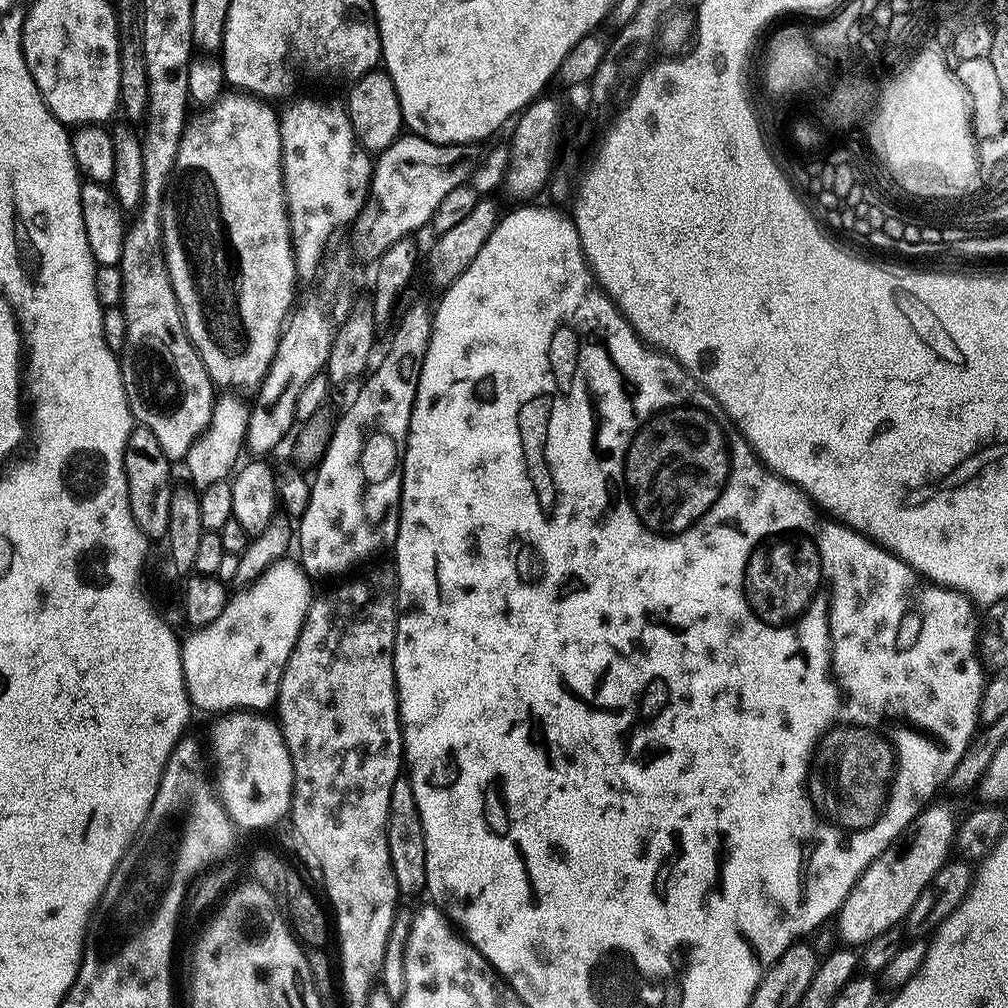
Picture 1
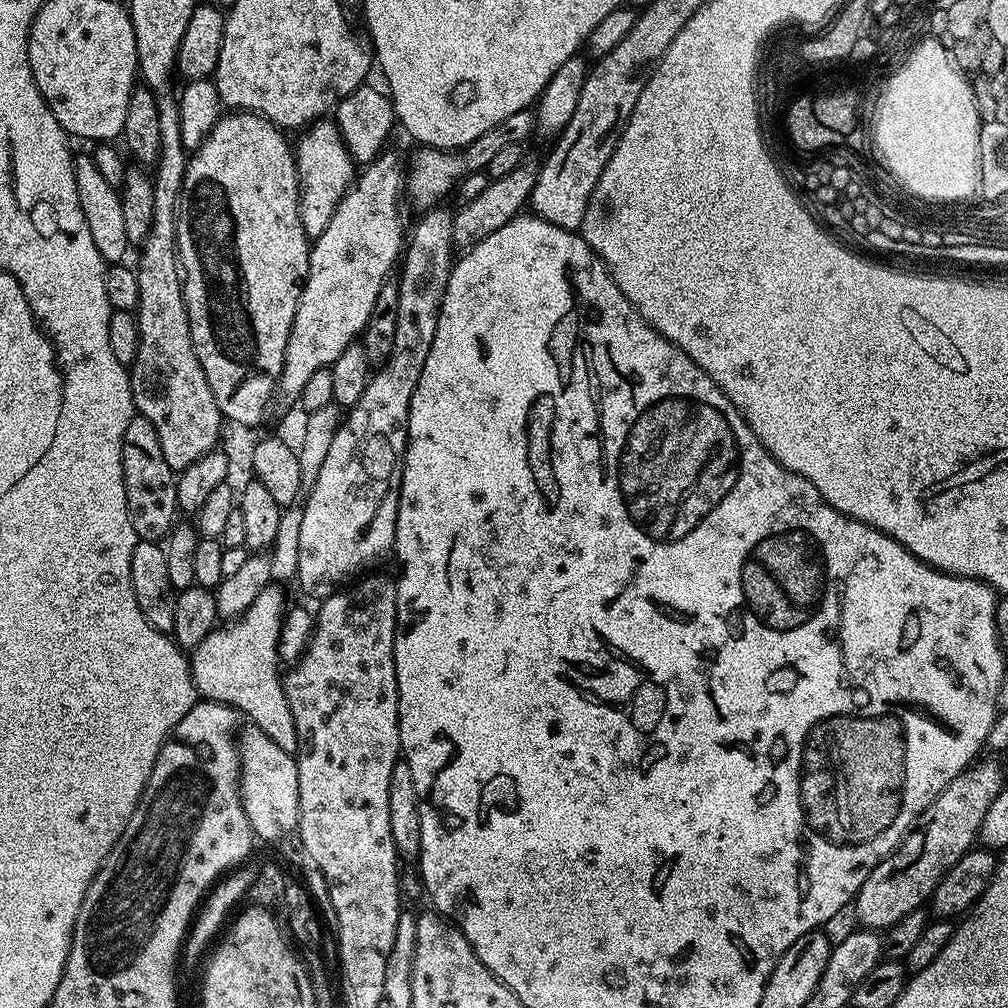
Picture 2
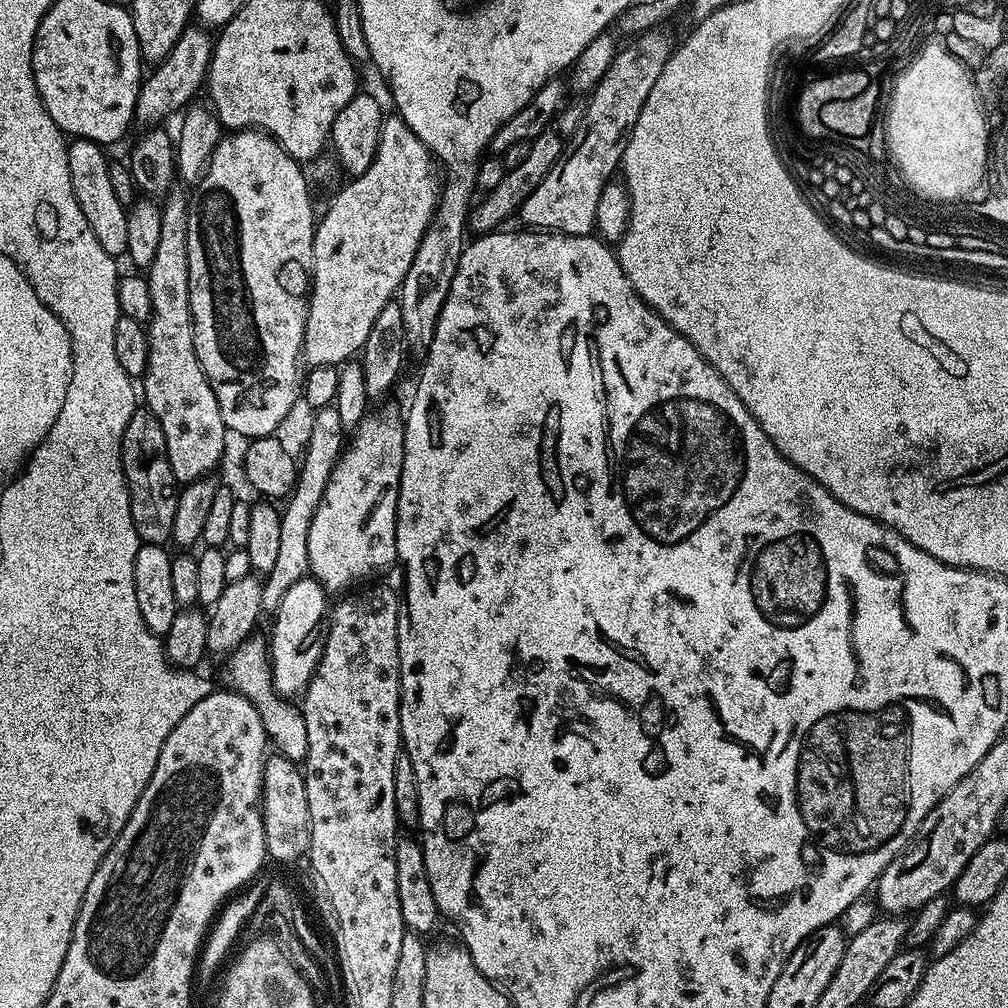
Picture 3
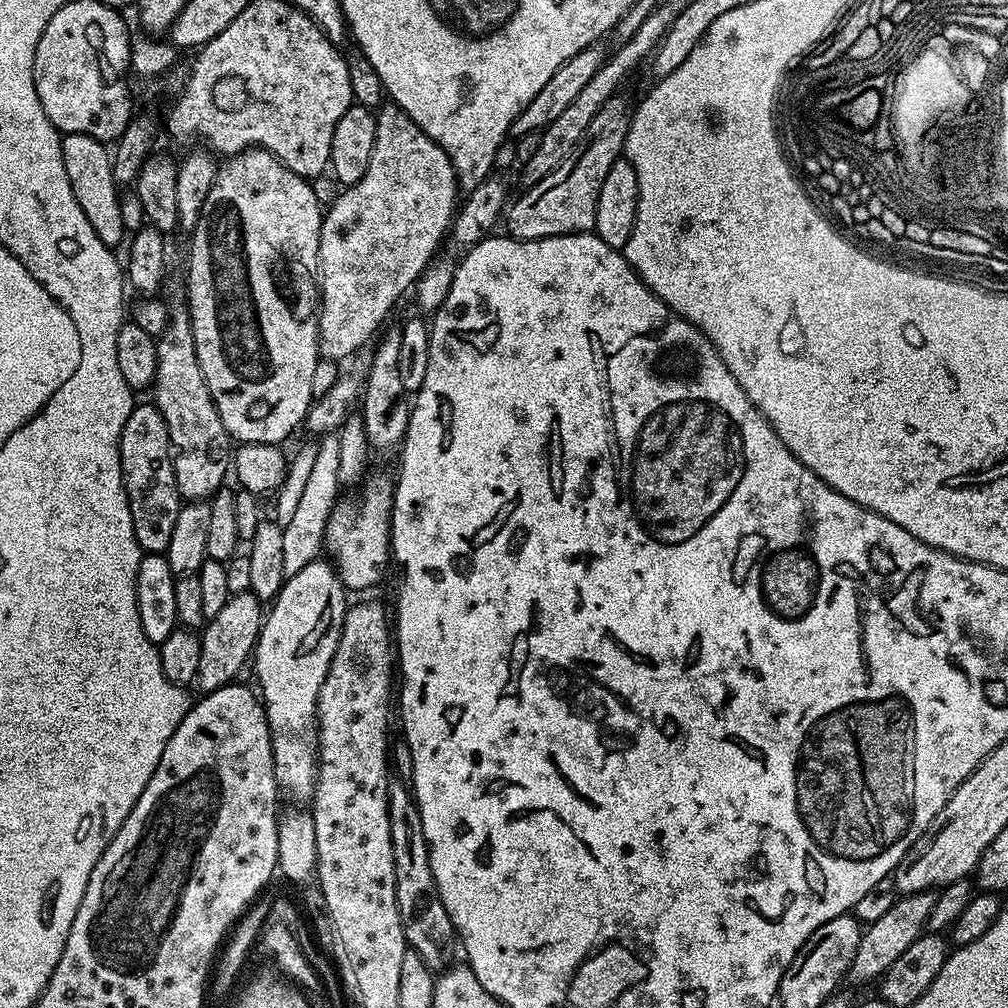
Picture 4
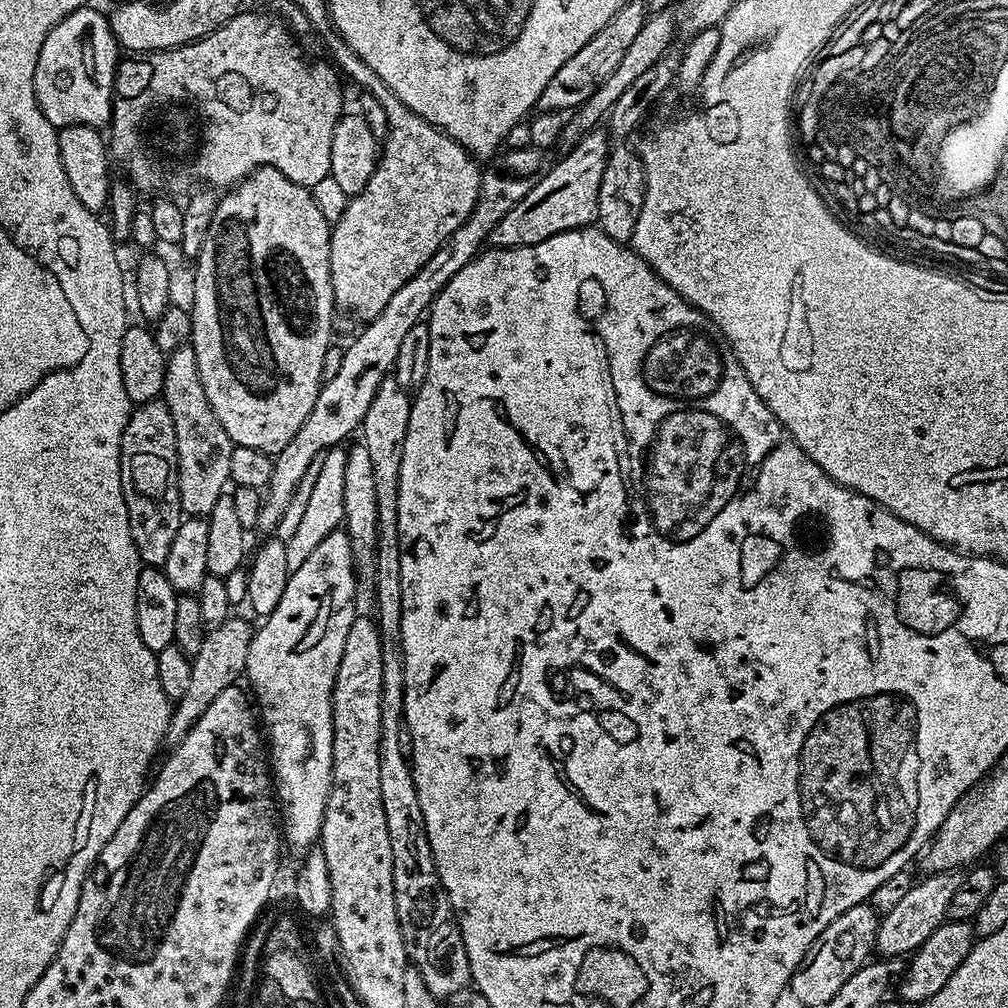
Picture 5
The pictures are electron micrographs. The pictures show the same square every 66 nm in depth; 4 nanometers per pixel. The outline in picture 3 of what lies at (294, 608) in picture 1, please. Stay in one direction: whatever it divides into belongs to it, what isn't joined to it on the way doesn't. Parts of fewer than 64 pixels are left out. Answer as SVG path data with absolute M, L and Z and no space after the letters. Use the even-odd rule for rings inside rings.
M260 634L249 636L233 652L228 653L226 663L228 663L227 687L245 696L254 706L254 710L258 710L271 747L288 760L303 762L308 753L304 714L299 707L294 708L289 699L276 693L276 687L272 681L272 657L269 641L265 637L263 640Z

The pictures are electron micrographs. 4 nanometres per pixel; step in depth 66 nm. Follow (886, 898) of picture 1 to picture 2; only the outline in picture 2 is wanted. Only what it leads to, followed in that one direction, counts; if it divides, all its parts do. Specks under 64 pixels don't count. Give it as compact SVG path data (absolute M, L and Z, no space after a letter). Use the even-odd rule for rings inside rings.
M988 760L985 764L980 763L973 763L971 767L952 779L947 788L943 788L936 797L935 802L921 814L918 821L919 827L909 832L882 863L874 866L870 878L866 878L866 882L860 887L860 892L854 901L859 923L865 929L888 930L911 911L921 907L940 885L945 872L955 866L967 852L973 851L980 834L980 827L986 818L986 812L990 810L992 800L998 798L998 794L1006 787L1004 772L994 761Z

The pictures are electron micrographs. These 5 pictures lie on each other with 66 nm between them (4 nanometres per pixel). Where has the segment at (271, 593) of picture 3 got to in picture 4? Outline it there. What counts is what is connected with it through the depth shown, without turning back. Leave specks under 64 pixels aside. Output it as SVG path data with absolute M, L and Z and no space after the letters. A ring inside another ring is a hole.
M328 434L323 437L318 443L318 454L314 457L314 467L307 478L305 490L302 493L302 498L298 501L296 513L290 518L290 523L283 528L282 534L282 570L285 577L298 574L302 570L302 566L310 566L310 562L314 562L321 555L324 545L324 535L326 534L326 526L330 514L336 508L338 497L336 495L342 492L342 487L338 478L339 466L339 438L336 434Z

